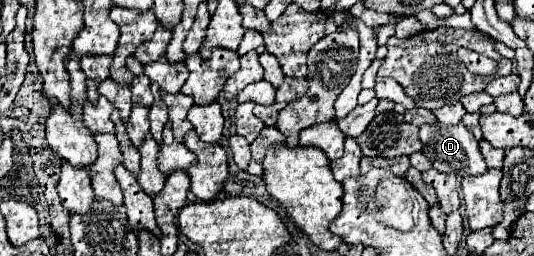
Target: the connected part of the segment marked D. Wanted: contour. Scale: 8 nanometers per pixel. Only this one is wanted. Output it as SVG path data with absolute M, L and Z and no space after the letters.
M460 122L456 126L442 126L442 124L434 124L434 126L420 126L420 140L424 144L424 154L426 158L432 162L432 166L438 172L444 174L456 174L456 176L478 176L484 174L488 170L478 140L468 132L468 128Z

